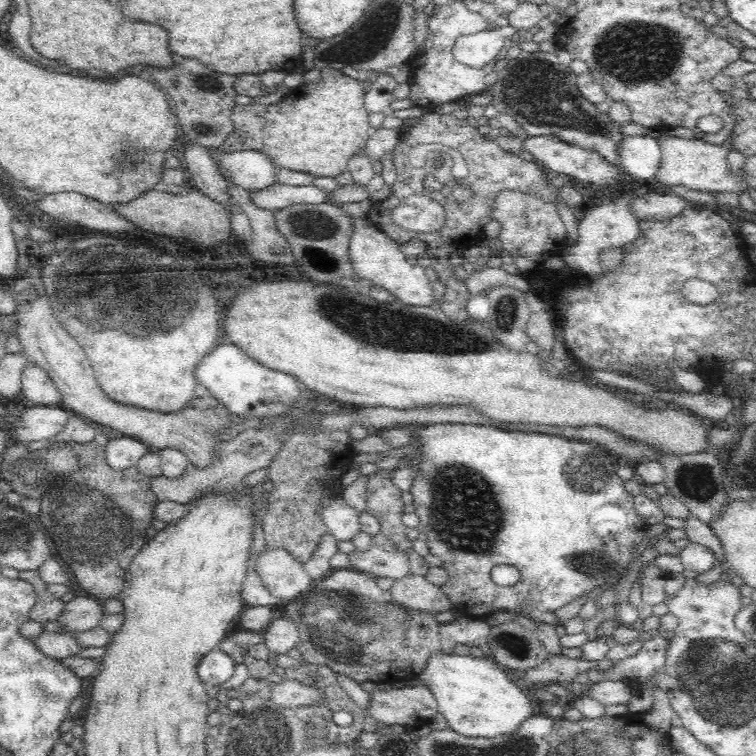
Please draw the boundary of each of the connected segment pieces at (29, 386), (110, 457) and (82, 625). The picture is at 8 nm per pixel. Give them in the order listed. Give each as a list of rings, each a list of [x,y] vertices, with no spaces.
[[[27,365],[21,375],[21,390],[25,398],[38,405],[60,405],[61,394],[58,387],[38,366]]]
[[[134,437],[114,438],[104,447],[108,466],[117,471],[130,468],[148,453],[148,445]]]
[[[78,596],[72,602],[66,603],[66,608],[57,622],[64,625],[62,633],[84,632],[100,627],[100,622],[105,616],[104,604],[96,597]]]

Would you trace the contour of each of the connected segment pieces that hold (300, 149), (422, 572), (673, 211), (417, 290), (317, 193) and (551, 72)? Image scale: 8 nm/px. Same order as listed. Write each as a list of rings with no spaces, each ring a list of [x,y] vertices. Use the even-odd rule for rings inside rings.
[[[338,69],[322,70],[318,80],[300,83],[297,88],[288,90],[276,104],[234,106],[231,113],[234,130],[226,136],[221,148],[226,153],[236,150],[258,150],[270,156],[276,167],[307,172],[316,177],[338,176],[340,172],[347,170],[349,159],[365,148],[372,131],[364,98],[362,82],[349,78]]]
[[[379,470],[374,471],[372,474],[367,476],[368,481],[365,486],[366,510],[379,520],[381,526],[380,532],[382,532],[398,550],[407,554],[407,558],[409,559],[409,573],[425,578],[429,572],[430,565],[425,562],[422,556],[413,550],[412,541],[408,539],[408,536],[404,533],[406,532],[406,525],[402,523],[402,518],[405,514],[403,509],[405,501],[402,492],[399,492],[398,488],[394,486],[394,483],[392,483],[390,472],[391,470]]]
[[[648,193],[635,198],[631,211],[639,220],[662,222],[680,216],[686,209],[698,207],[688,199],[675,194]]]
[[[369,216],[351,217],[353,232],[350,234],[348,259],[352,263],[352,270],[357,278],[368,279],[374,285],[380,285],[391,292],[398,302],[414,306],[431,306],[434,302],[431,283],[426,277],[426,269],[419,264],[411,265],[402,254],[399,244],[392,241],[387,234],[370,222]]]
[[[278,182],[272,184],[272,186],[268,186],[268,188],[265,188],[264,190],[259,190],[256,192],[253,192],[251,194],[251,198],[255,201],[255,203],[260,208],[267,208],[268,210],[280,210],[280,208],[286,208],[286,206],[290,206],[290,204],[336,204],[340,206],[340,204],[337,204],[337,202],[333,202],[331,200],[331,192],[328,192],[327,190],[320,190],[319,188],[316,188],[313,184],[310,185],[304,185],[304,186],[290,186],[288,184],[280,184]]]
[[[522,51],[516,59],[508,59],[499,71],[495,94],[504,102],[505,114],[514,118],[526,132],[526,137],[554,136],[570,145],[592,150],[606,162],[622,169],[620,144],[624,139],[624,125],[614,123],[609,113],[598,111],[598,106],[588,101],[578,90],[577,75],[558,61],[554,52]]]

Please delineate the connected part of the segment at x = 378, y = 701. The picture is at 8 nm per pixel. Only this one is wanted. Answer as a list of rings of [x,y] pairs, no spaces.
[[[424,684],[406,685],[404,688],[392,686],[389,690],[371,690],[368,714],[378,723],[396,728],[412,725],[420,718],[432,719],[439,713],[437,701],[432,691]]]

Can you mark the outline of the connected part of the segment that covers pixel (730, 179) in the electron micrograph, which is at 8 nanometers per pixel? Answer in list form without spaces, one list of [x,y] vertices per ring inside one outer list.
[[[660,136],[657,139],[662,154],[662,166],[656,173],[655,182],[668,186],[687,186],[692,190],[704,192],[734,192],[741,194],[747,192],[752,186],[746,166],[745,172],[732,172],[729,169],[726,148],[714,145],[702,139],[684,139],[678,136]]]

